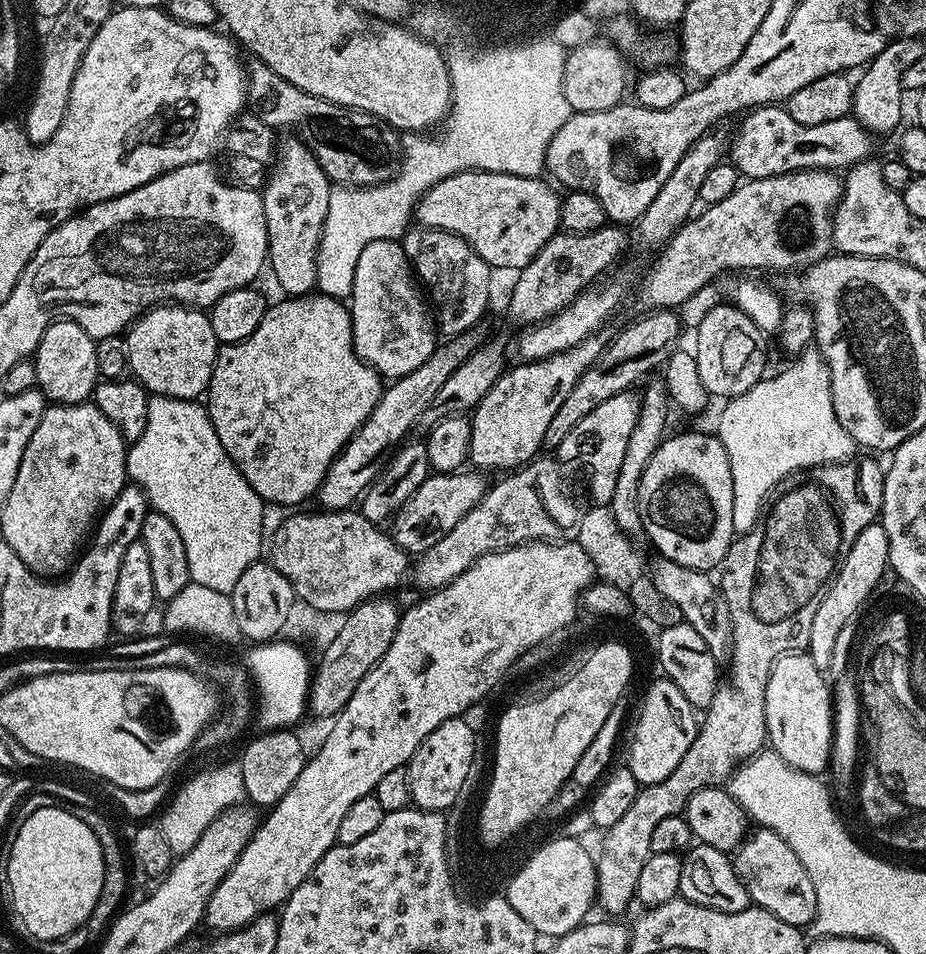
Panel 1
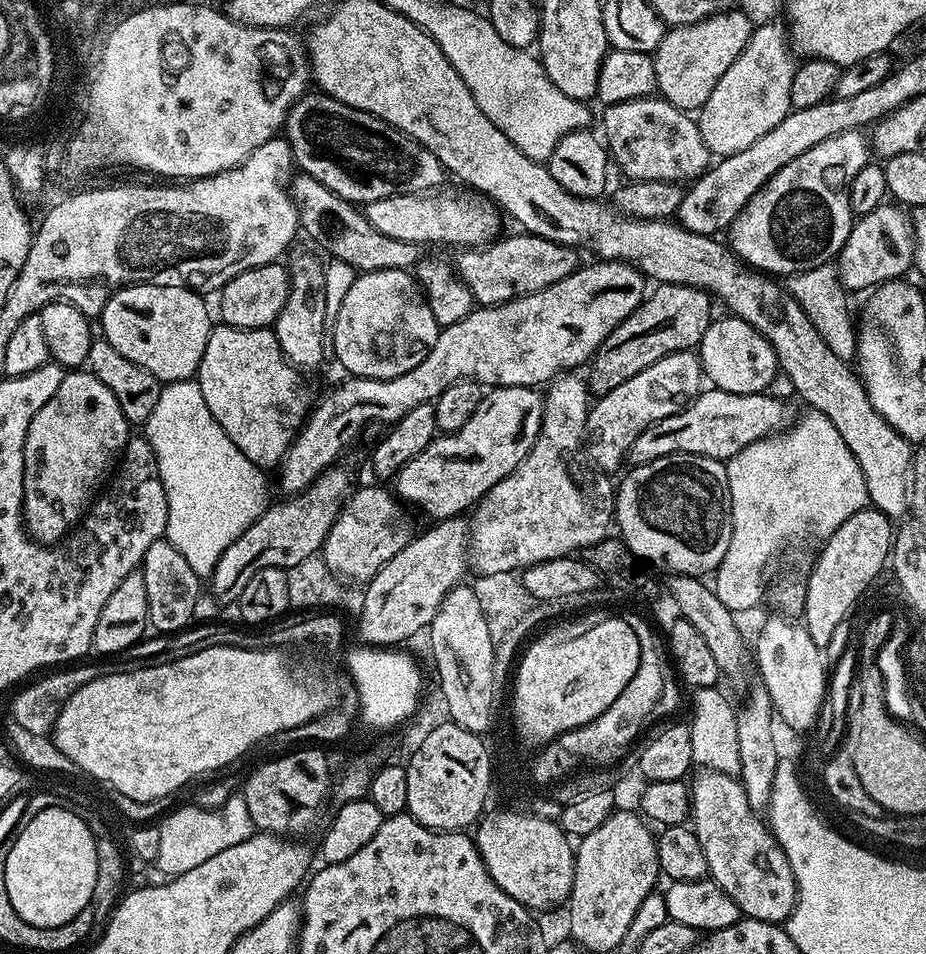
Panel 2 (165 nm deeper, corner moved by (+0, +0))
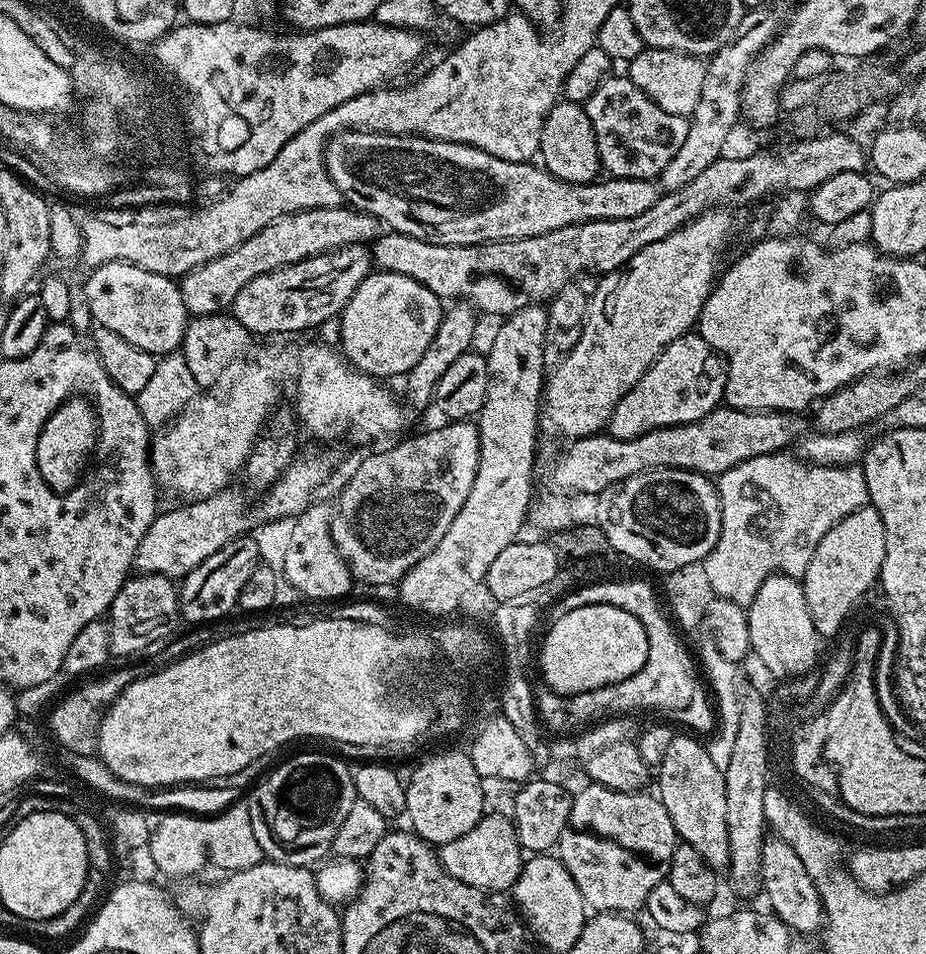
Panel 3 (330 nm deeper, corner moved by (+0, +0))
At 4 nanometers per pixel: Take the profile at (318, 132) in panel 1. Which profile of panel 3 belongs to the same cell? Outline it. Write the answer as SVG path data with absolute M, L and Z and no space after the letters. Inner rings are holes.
M349 130L333 136L324 146L324 165L341 197L351 207L378 218L381 225L393 232L435 244L488 244L491 240L546 234L588 220L625 220L650 210L662 195L651 180L618 176L591 184L571 184L551 176L543 167L535 168L535 163L515 164L494 158L471 144L431 140L428 136L395 136L389 132Z

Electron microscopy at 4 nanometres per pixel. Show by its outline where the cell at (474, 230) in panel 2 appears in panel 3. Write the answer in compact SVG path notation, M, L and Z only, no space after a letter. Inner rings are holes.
M351 206L291 212L288 216L283 216L282 219L258 230L258 234L246 238L246 242L234 246L234 250L179 277L182 302L193 317L208 316L211 312L224 312L231 309L234 298L238 298L238 290L242 290L246 282L254 282L254 278L262 274L270 274L294 262L302 262L306 258L336 252L350 244L367 245L375 241L381 232L382 225L378 218Z

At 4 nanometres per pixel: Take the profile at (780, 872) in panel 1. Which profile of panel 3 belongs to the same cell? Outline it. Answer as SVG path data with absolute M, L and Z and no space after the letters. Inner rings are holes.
M673 735L665 757L658 765L657 797L674 822L677 837L698 850L698 854L717 870L729 862L729 834L725 825L726 788L724 772L711 754L691 735Z

